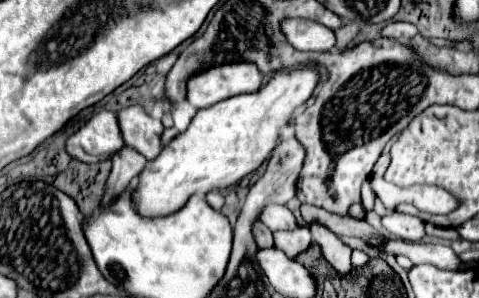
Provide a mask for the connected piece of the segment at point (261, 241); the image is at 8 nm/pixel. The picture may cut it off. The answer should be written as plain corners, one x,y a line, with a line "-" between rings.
254,221
254,225
252,225
252,235
254,235
254,241
256,241
256,245
258,245
260,249
268,249
268,247
274,245
274,241
272,241
272,231
266,229
266,225
262,225
260,221

